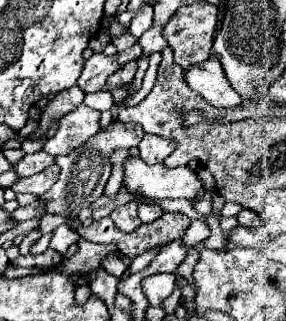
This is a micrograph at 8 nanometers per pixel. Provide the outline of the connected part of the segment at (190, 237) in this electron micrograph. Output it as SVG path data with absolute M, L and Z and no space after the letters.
M193 220L182 239L186 248L190 249L207 239L210 234L210 228L205 221Z

